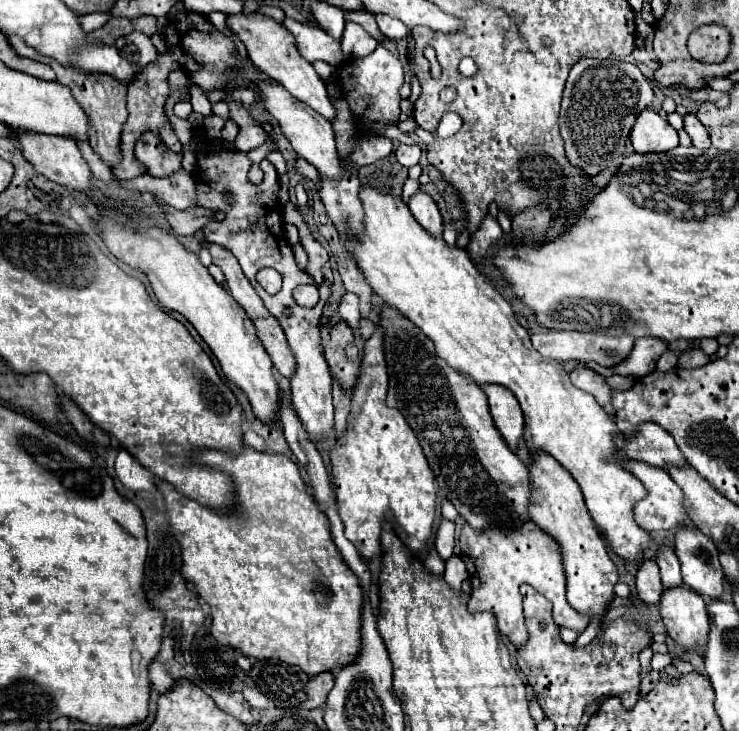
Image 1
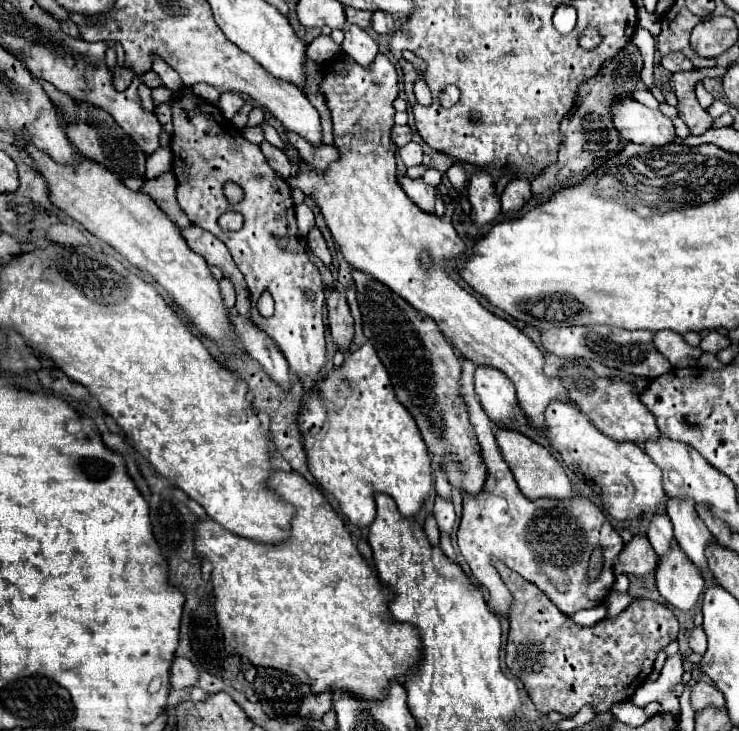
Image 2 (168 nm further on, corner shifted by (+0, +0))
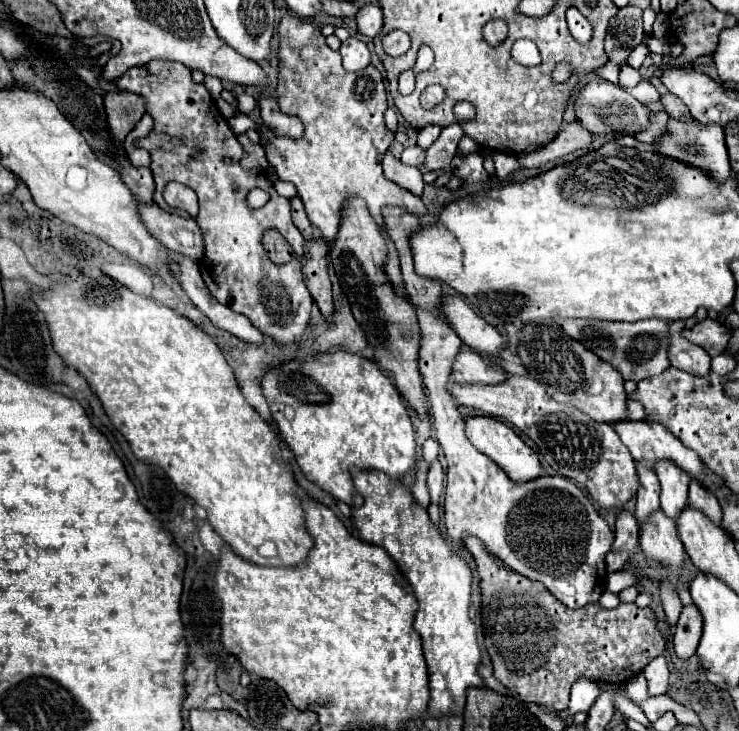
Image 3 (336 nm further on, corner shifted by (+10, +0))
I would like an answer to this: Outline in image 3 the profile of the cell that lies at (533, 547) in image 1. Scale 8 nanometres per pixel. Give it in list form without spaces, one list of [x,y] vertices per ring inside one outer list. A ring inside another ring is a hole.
[[[385,208],[385,224],[399,252],[407,294],[419,316],[423,336],[419,370],[429,390],[437,440],[447,458],[445,526],[449,538],[459,548],[465,548],[465,536],[479,538],[507,568],[529,580],[541,582],[567,608],[583,608],[597,602],[605,592],[605,554],[613,544],[611,528],[597,514],[593,502],[571,480],[563,476],[543,476],[529,484],[513,484],[491,458],[481,454],[467,440],[465,418],[461,416],[457,400],[447,390],[455,356],[461,350],[461,338],[441,320],[441,316],[437,316],[441,282],[419,276],[413,268],[411,234],[421,230],[419,220],[413,220],[413,216],[401,212],[401,208]]]

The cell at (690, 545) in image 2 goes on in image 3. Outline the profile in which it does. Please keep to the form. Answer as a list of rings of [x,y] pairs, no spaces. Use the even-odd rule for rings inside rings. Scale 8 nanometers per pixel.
[[[661,464],[655,474],[661,482],[661,510],[671,520],[677,520],[687,504],[687,488],[691,480],[685,472],[677,472],[673,464]]]

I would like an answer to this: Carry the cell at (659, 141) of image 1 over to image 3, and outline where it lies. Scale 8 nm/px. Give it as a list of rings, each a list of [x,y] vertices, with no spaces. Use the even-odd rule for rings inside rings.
[[[591,80],[581,90],[577,98],[577,118],[585,124],[585,128],[593,134],[603,136],[637,136],[649,124],[649,108],[637,102],[629,92],[621,86],[615,86],[607,80]]]

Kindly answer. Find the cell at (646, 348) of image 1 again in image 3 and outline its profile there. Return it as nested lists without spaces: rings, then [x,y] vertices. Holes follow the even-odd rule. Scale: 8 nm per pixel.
[[[671,324],[669,326],[669,362],[671,366],[685,370],[695,376],[705,376],[709,374],[711,366],[711,356],[703,352],[697,344],[689,344],[689,340],[679,332],[681,324]]]

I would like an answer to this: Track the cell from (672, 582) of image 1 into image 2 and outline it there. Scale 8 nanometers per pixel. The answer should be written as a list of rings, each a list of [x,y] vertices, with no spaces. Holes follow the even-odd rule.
[[[655,514],[651,518],[647,538],[649,538],[651,546],[655,548],[657,556],[663,556],[663,554],[669,552],[671,538],[673,538],[673,528],[671,528],[671,520],[667,520],[667,514]]]

